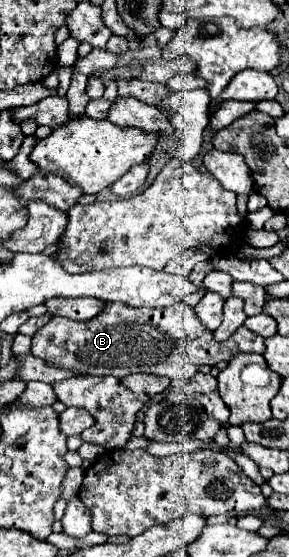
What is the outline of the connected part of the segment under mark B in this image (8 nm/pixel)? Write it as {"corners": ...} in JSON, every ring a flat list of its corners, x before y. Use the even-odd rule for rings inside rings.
{"corners":[[184,301,172,305,172,307,162,307,162,309,152,309,152,307,130,307,124,303,104,303,104,309,88,319,88,321,72,321,66,317,52,317,42,329,36,331,32,337,32,355,40,357,42,361,48,361,48,365,60,367,74,371,78,375,114,375,114,377,124,377,132,373,154,373,154,375,164,375,168,379,184,379,188,381,200,365,216,365,220,361,230,361,236,353,264,353,264,339,246,327,236,329,236,333,224,341,218,343,212,337,212,331,204,329,200,325,196,313,192,307,188,307]]}

